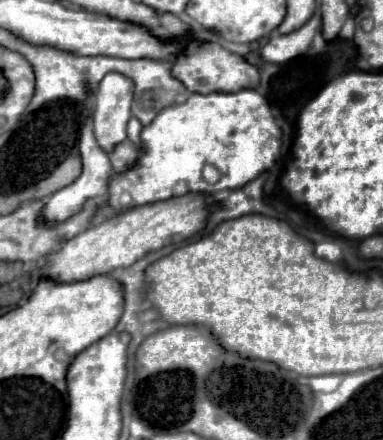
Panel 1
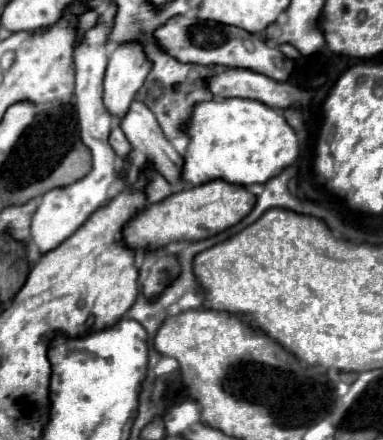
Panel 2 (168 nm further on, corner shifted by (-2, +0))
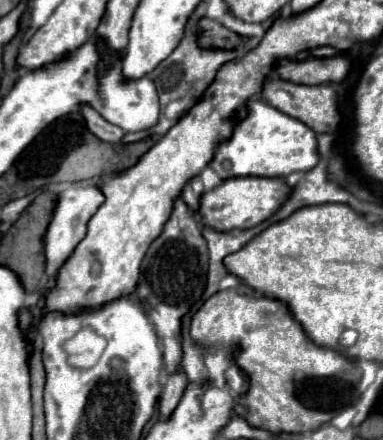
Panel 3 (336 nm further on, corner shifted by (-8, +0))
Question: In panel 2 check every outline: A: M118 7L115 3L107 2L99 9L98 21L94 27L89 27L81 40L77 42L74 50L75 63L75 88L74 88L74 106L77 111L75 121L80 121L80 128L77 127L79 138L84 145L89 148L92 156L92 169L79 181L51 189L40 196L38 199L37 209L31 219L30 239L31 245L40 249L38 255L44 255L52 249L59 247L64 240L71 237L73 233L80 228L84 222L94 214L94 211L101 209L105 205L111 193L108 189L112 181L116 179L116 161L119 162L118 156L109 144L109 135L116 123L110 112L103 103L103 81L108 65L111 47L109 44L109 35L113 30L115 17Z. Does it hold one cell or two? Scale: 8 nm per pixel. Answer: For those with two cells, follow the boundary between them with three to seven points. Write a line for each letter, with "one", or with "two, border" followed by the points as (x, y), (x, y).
A: one

